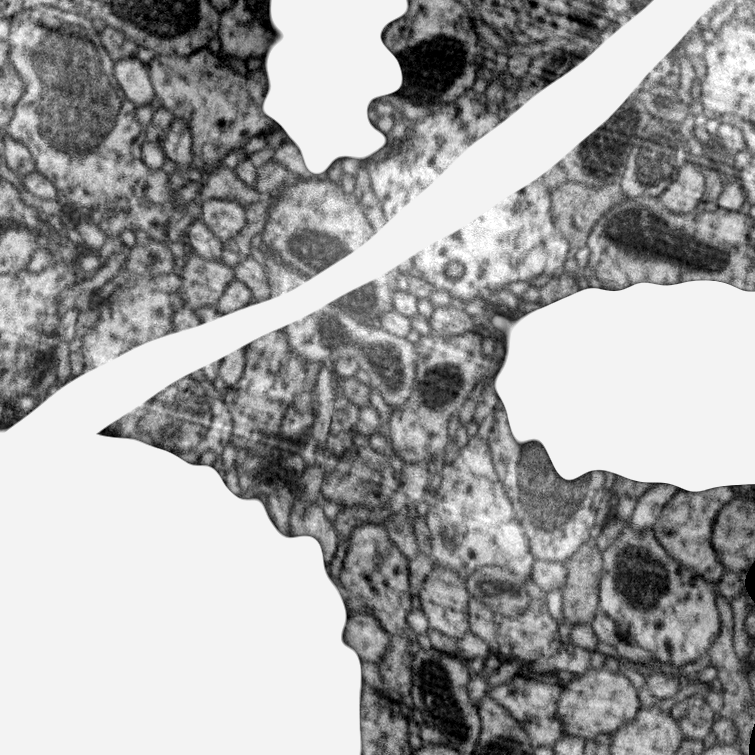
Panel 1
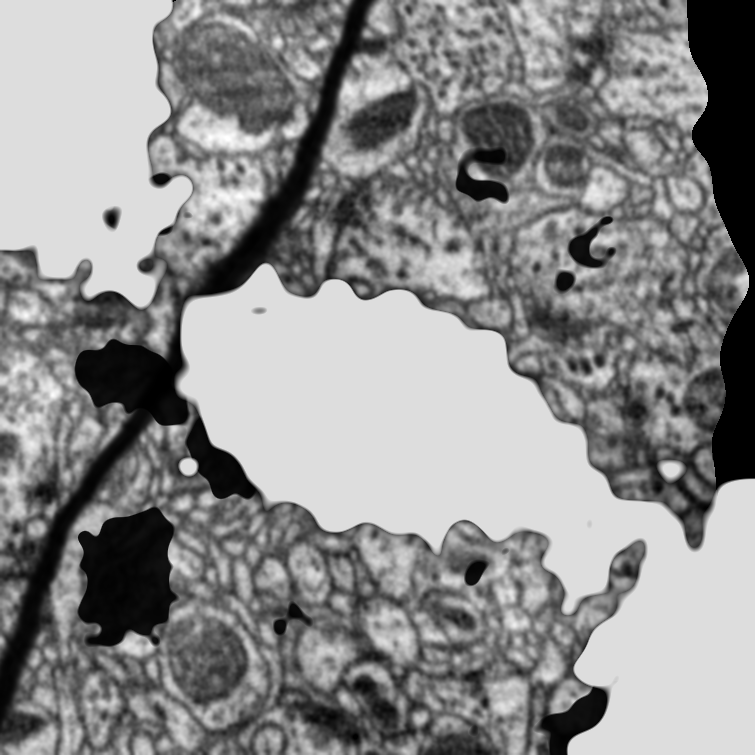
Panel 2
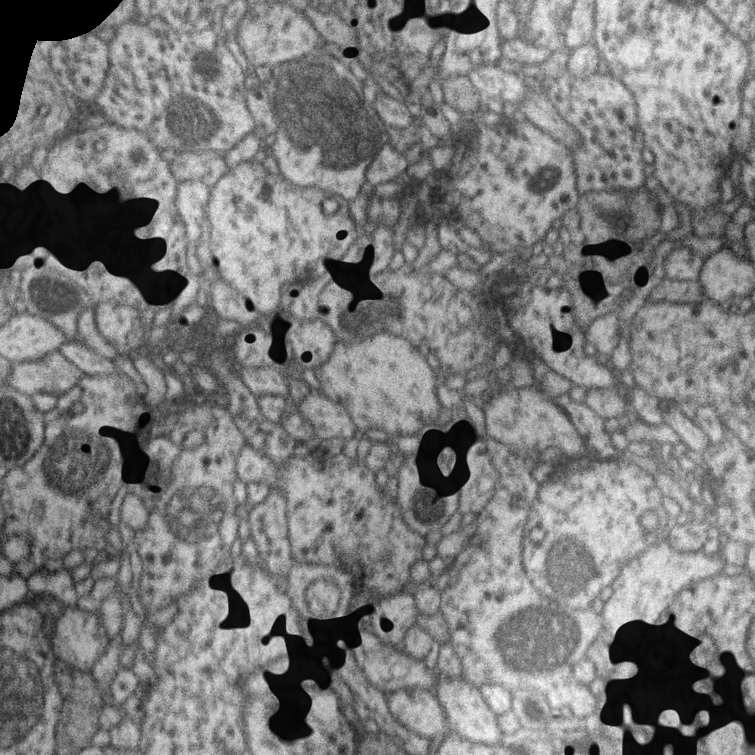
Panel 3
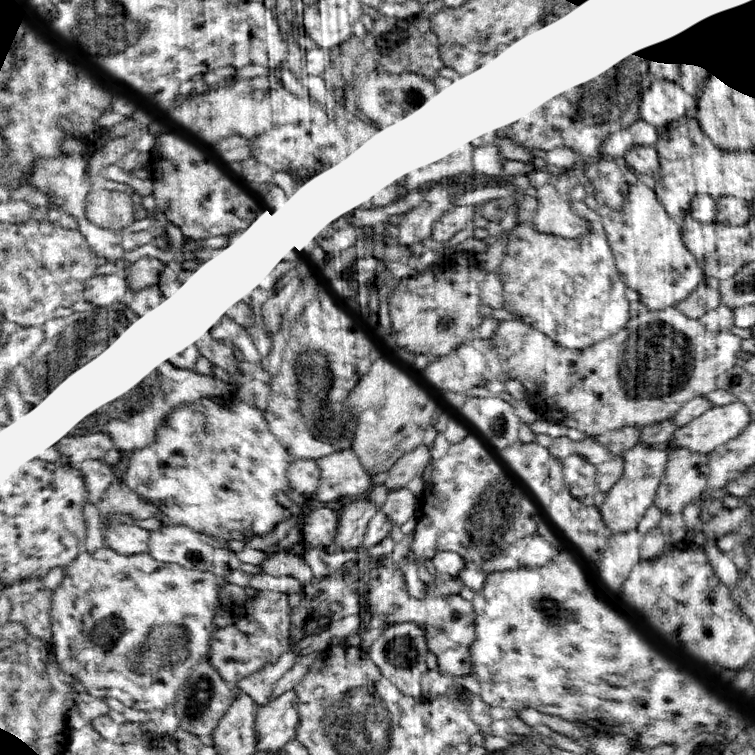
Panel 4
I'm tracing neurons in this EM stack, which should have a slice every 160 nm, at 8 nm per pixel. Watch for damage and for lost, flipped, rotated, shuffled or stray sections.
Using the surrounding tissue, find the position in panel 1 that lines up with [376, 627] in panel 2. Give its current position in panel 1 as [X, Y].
[437, 609]

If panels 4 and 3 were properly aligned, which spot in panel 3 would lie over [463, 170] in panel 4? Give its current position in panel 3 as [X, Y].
[667, 402]

